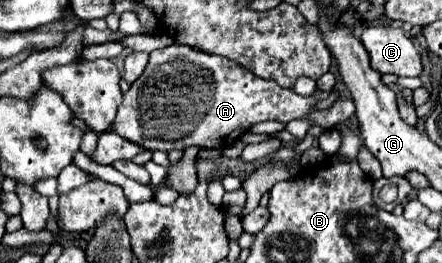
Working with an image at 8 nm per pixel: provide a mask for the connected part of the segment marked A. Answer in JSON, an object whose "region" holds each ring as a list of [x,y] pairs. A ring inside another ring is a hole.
{"region":[[[160,49],[150,53],[150,61],[144,73],[130,85],[128,93],[124,95],[124,101],[118,109],[112,131],[150,151],[156,151],[156,149],[184,151],[188,147],[226,149],[234,141],[238,141],[246,131],[250,131],[252,125],[260,121],[288,123],[292,119],[308,119],[312,125],[318,125],[322,129],[334,129],[338,123],[354,115],[354,103],[350,97],[338,97],[328,109],[316,109],[318,103],[320,99],[316,95],[302,97],[294,89],[286,89],[274,81],[266,81],[252,75],[250,71],[246,71],[238,63],[232,63],[226,57],[202,53],[198,49]]]}

